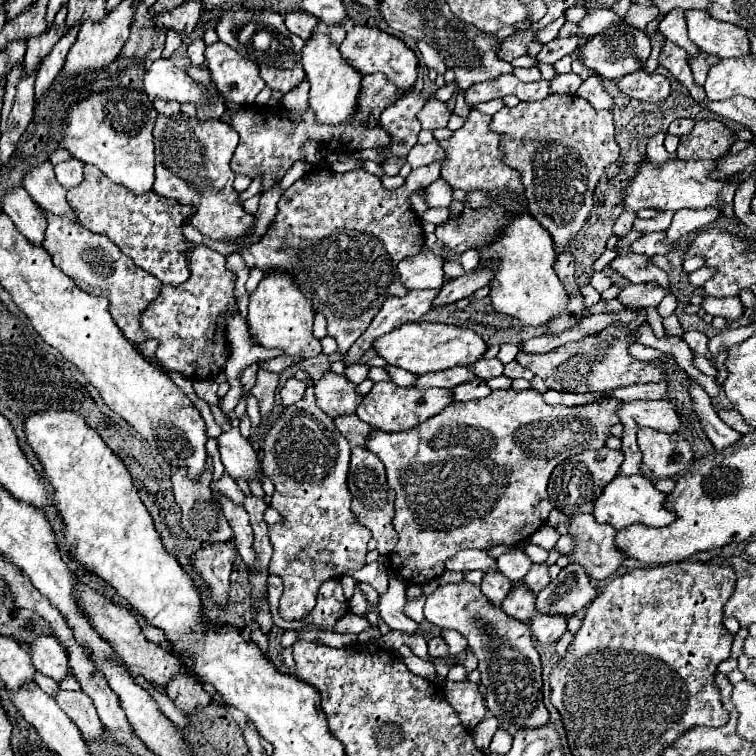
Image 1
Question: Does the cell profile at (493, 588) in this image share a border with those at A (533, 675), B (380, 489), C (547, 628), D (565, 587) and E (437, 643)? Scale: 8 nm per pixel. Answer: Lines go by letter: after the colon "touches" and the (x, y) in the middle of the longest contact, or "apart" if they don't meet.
A: touches (488, 598)
B: apart
C: apart
D: apart
E: apart

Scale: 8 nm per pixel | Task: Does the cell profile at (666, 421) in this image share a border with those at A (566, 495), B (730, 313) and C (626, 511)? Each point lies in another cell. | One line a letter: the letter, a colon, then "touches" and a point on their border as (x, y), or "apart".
A: touches (622, 460)
B: apart
C: touches (629, 475)

